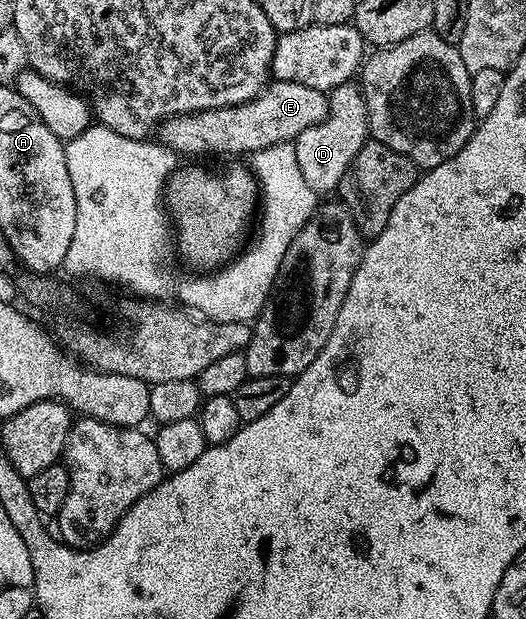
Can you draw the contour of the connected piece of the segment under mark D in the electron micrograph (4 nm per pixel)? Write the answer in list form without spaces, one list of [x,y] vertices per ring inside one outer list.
[[[349,81],[339,87],[334,88],[333,91],[329,92],[328,98],[330,100],[330,108],[328,113],[324,117],[324,121],[320,121],[316,125],[312,125],[312,129],[304,129],[304,133],[300,133],[294,139],[294,152],[296,153],[296,165],[300,165],[300,173],[304,176],[304,181],[308,181],[308,185],[312,185],[312,189],[319,193],[325,193],[325,191],[334,191],[342,183],[342,178],[350,171],[350,166],[354,163],[354,158],[362,151],[362,146],[365,145],[366,139],[368,143],[368,136],[370,135],[370,122],[368,121],[368,109],[366,108],[366,102],[362,96],[362,88],[357,82]]]

